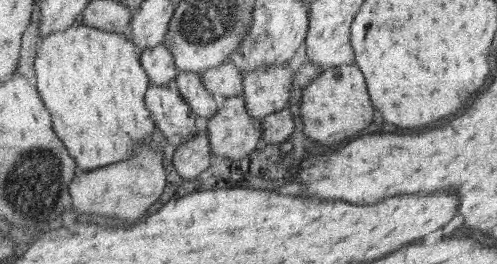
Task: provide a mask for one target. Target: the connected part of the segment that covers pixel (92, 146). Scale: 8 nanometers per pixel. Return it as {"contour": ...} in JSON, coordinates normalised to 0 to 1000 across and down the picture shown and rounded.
{"contour":[[[157,72],[141,110],[76,155],[68,265],[70,299],[80,318],[76,345],[107,439],[107,481],[165,640],[197,640],[266,602],[282,549],[294,557],[306,542],[316,470],[294,390],[294,356],[306,314],[284,239],[284,189],[260,125],[205,117]]]}

